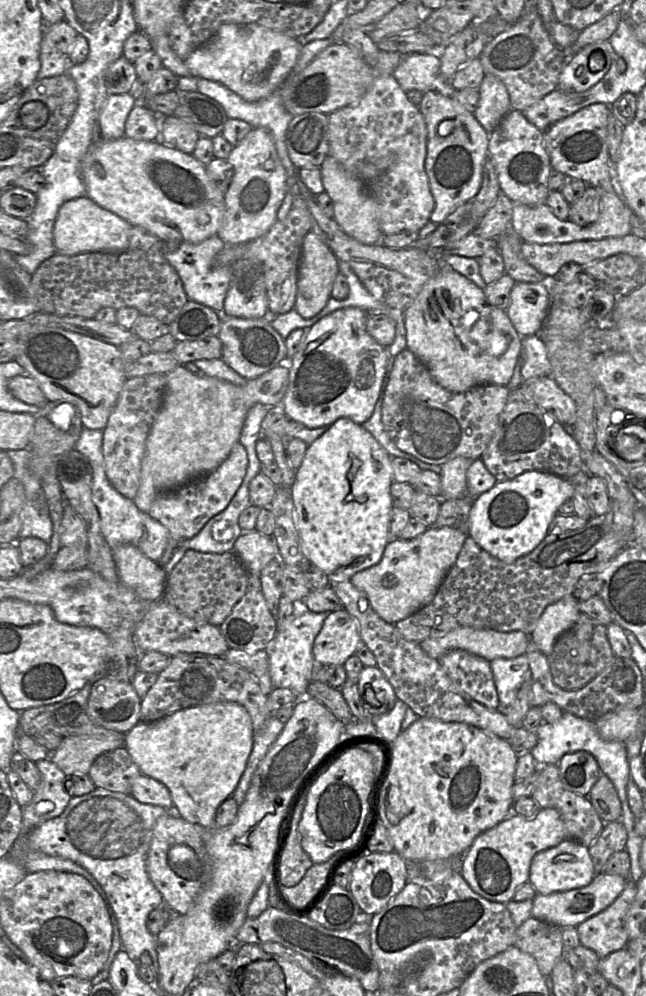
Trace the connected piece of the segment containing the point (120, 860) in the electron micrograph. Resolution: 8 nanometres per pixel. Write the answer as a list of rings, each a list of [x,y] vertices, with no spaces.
[[[95,788],[82,796],[72,796],[61,815],[45,821],[27,836],[27,851],[71,860],[97,880],[116,916],[122,949],[135,962],[143,952],[148,952],[156,973],[156,937],[149,932],[146,922],[149,913],[165,903],[149,878],[146,859],[155,823],[168,812],[161,806],[141,803],[130,794]]]

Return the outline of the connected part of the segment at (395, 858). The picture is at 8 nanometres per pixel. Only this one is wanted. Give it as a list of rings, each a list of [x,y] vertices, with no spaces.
[[[369,852],[355,862],[351,871],[349,891],[361,910],[370,916],[385,908],[407,883],[406,860],[397,852]]]

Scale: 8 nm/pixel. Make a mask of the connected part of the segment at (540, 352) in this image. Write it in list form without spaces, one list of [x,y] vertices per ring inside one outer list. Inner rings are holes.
[[[538,334],[522,338],[522,357],[524,365],[520,373],[523,380],[550,376],[551,365],[547,350]]]

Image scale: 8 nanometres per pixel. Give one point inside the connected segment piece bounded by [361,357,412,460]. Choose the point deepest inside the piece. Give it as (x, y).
(374, 425)

